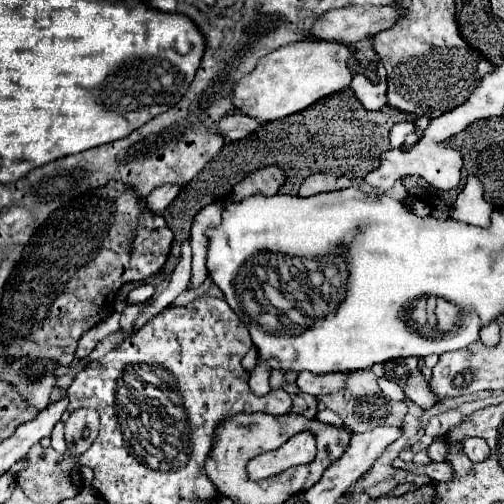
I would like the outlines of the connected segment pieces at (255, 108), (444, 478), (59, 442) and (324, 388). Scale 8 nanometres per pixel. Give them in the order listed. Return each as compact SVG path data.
M305 39L289 43L269 55L265 55L257 69L243 77L233 89L233 103L245 115L257 117L259 121L275 121L297 111L311 107L313 103L345 91L351 85L351 71L347 61L353 55L353 47L337 41Z
M411 461L411 463L405 463L405 469L411 469L411 471L417 473L417 475L427 475L427 477L431 477L431 481L435 481L435 483L449 483L449 481L455 479L455 471L453 471L451 463L447 463L447 461L429 463L427 467L419 467L419 465L415 465L415 463Z
M59 421L53 431L51 432L51 447L57 451L57 453L63 453L63 455L70 455L66 447L66 442L64 440L64 424Z
M299 373L299 379L297 379L297 385L303 393L309 393L309 395L327 395L327 393L335 393L335 391L341 391L345 385L347 385L347 379L349 375L347 373L327 373L327 375L313 375L313 373Z

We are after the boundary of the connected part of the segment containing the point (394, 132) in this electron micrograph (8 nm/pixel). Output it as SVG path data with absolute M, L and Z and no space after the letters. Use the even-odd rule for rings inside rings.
M397 123L393 129L391 129L391 145L395 147L395 149L399 149L401 145L403 145L403 141L405 141L405 137L409 135L409 133L417 133L419 129L417 129L417 125L413 125L413 123Z

